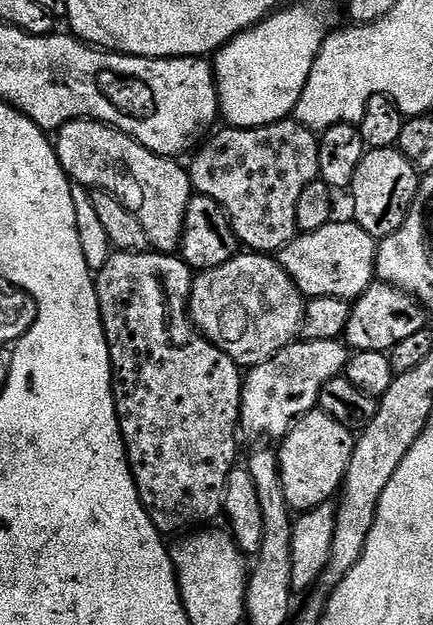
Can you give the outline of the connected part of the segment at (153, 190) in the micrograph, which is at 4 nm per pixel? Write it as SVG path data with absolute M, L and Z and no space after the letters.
M89 118L65 122L56 132L53 143L56 156L71 183L90 190L107 191L125 203L131 201L130 182L134 185L139 198L136 213L140 228L144 228L151 247L157 253L174 254L181 247L184 212L192 196L190 176L185 165L177 166L179 163L175 159L153 154L124 132Z

